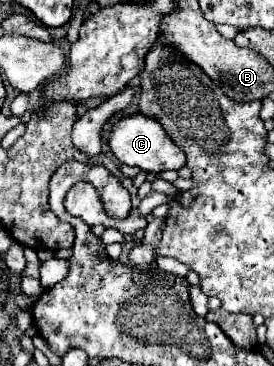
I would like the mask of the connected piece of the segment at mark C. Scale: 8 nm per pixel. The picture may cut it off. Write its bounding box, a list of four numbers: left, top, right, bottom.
[108,113,186,173]

